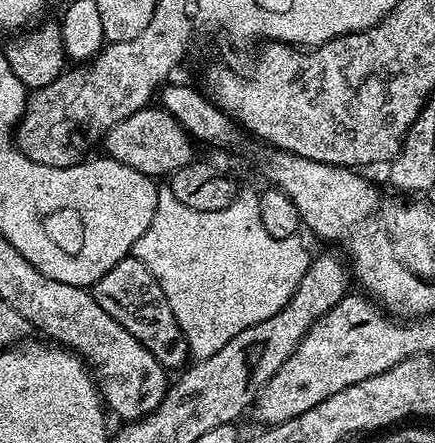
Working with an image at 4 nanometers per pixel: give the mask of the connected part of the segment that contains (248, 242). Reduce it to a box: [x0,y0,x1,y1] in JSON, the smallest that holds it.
[134,189,309,361]

